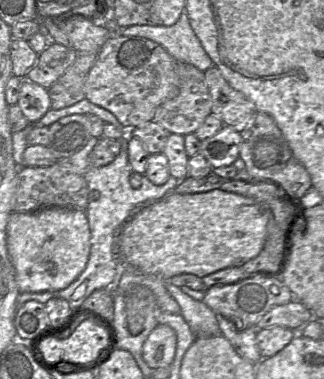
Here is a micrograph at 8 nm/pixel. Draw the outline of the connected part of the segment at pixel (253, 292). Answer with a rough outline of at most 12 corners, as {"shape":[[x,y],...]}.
{"shape":[[281,279],[212,286],[203,303],[238,330],[294,299]]}

